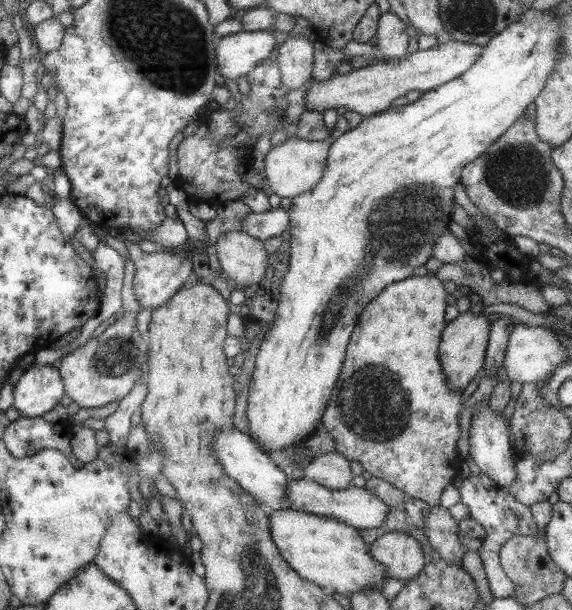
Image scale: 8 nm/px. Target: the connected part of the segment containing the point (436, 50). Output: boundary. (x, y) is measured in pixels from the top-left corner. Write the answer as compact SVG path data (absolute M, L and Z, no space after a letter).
M451 39L428 50L406 53L396 64L377 63L351 70L348 74L334 74L322 82L313 80L304 98L305 108L323 113L329 108L346 106L349 111L364 116L375 115L385 111L396 98L406 96L408 92L420 90L425 93L458 78L478 60L482 50L483 46Z

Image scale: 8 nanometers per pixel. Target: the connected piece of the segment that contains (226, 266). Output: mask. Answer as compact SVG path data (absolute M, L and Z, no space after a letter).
M228 231L220 235L215 247L222 271L232 277L239 287L243 289L243 285L246 283L246 286L250 288L250 285L256 286L261 282L266 267L269 265L268 258L270 256L265 250L263 241L244 233L244 231Z

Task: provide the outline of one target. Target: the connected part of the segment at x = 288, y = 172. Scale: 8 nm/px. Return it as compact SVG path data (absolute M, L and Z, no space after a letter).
M344 115L337 116L335 128L326 141L306 141L302 138L287 138L280 146L272 147L266 156L264 170L268 185L280 198L294 198L304 192L313 190L323 178L325 163L329 156L329 148L338 137L348 130L348 122Z

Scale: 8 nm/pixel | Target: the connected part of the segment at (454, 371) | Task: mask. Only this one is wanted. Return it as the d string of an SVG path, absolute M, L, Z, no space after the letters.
M471 310L460 313L442 331L439 356L446 383L450 390L464 390L470 382L482 374L488 346L491 321L481 313Z

